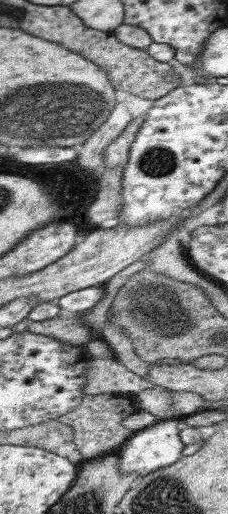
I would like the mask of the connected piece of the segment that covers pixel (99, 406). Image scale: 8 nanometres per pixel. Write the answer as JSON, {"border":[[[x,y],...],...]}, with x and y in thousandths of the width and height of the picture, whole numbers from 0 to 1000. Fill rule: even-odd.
{"border":[[[588,765],[373,767],[360,788],[311,804],[276,807],[259,817],[325,833],[333,866],[360,879],[368,897],[382,897],[526,874],[592,842],[588,837],[553,831],[539,819],[614,798],[623,796],[610,774]]]}

